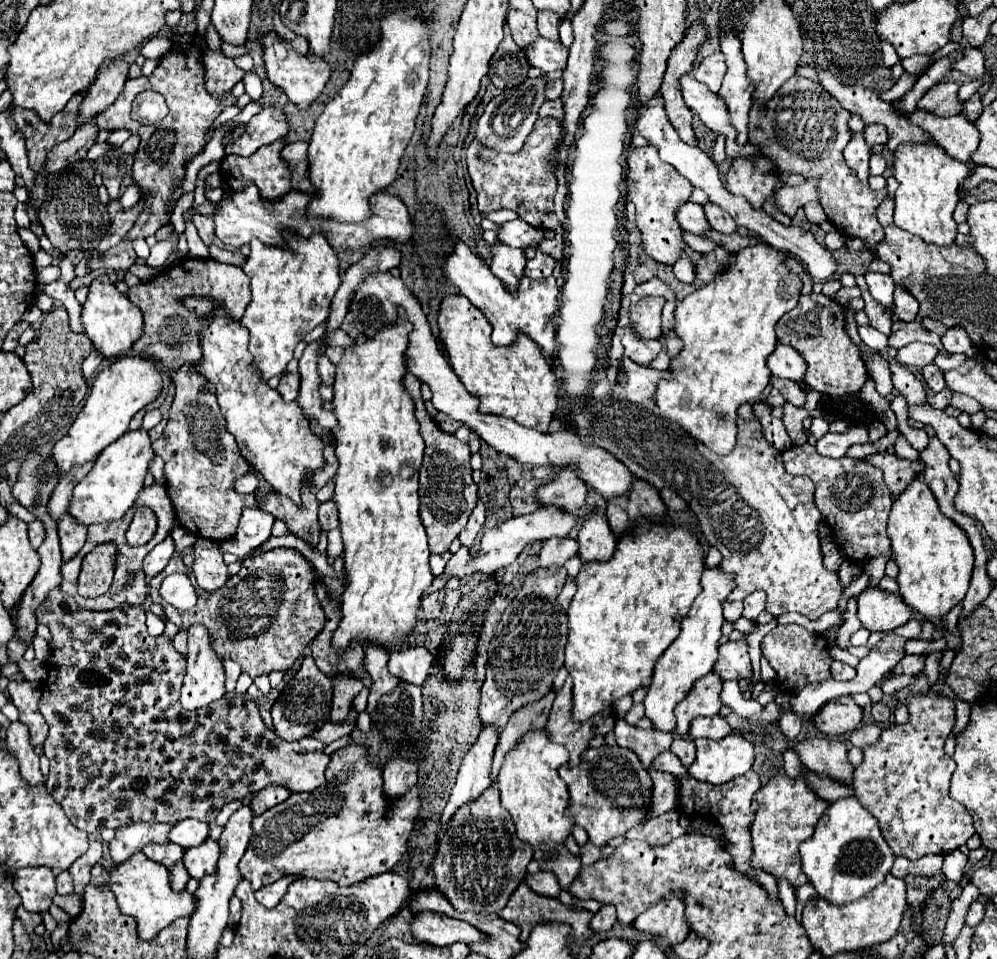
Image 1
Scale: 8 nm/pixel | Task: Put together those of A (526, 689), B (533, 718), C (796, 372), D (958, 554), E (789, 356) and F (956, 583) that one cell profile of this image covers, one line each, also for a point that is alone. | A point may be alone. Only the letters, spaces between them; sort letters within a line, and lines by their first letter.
A
B
C E
D F

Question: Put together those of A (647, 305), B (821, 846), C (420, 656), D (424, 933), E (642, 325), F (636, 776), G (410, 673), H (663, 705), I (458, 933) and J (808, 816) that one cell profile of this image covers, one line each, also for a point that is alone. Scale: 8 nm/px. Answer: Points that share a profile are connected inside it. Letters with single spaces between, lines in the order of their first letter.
A E
B
C G
D I
F
H
J

